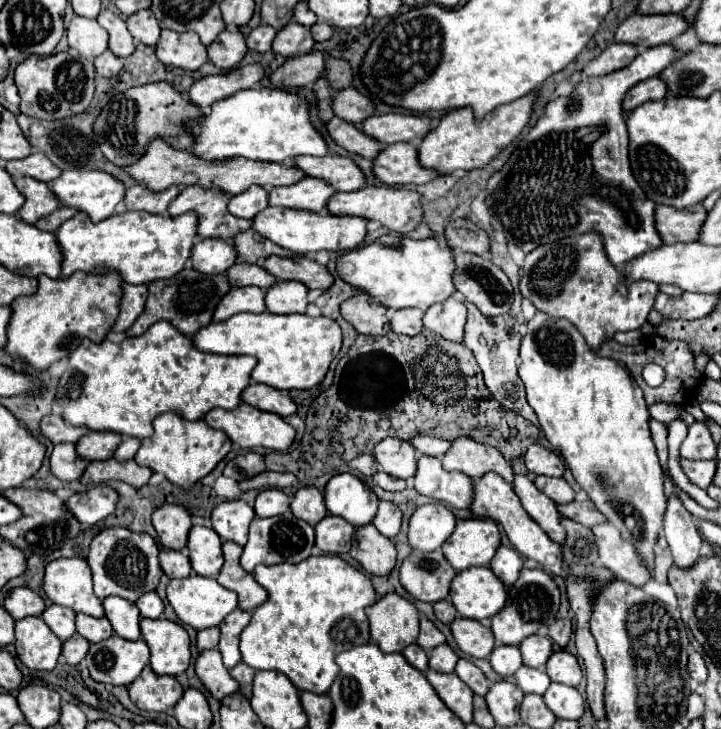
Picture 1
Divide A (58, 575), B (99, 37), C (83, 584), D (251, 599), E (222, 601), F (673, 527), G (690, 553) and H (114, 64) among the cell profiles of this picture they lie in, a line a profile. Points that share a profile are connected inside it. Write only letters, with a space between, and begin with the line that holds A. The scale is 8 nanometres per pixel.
A C
B
D
E
F G
H

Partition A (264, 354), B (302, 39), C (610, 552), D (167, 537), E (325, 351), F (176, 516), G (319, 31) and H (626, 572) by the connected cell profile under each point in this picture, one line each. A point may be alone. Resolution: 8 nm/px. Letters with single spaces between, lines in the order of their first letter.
A E
B
C H
D F
G

